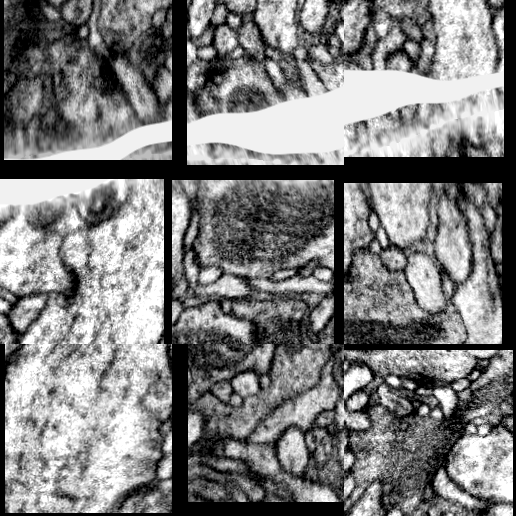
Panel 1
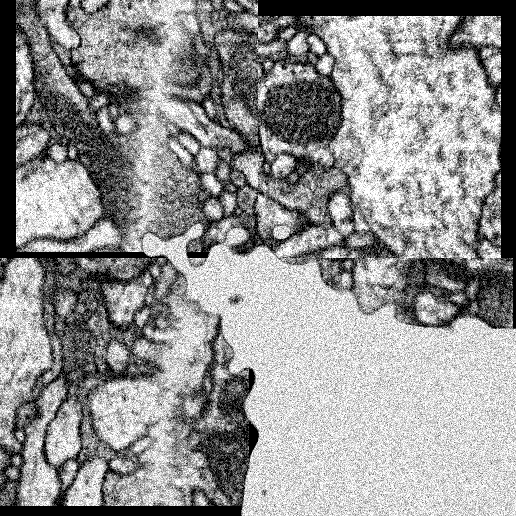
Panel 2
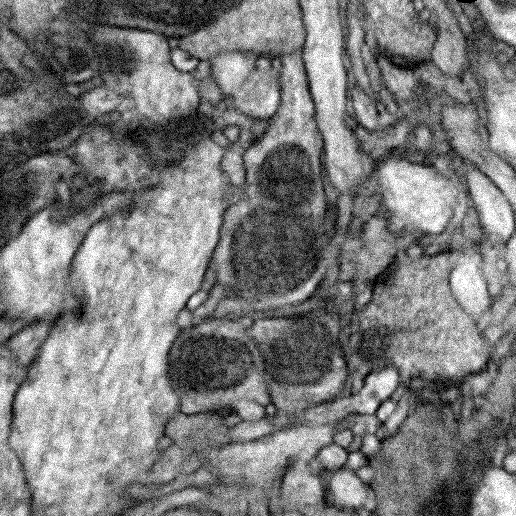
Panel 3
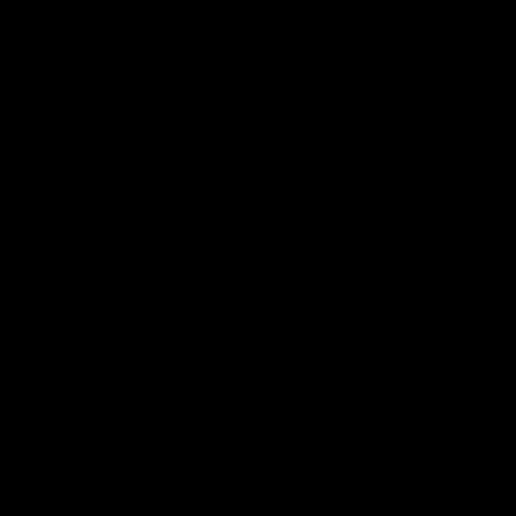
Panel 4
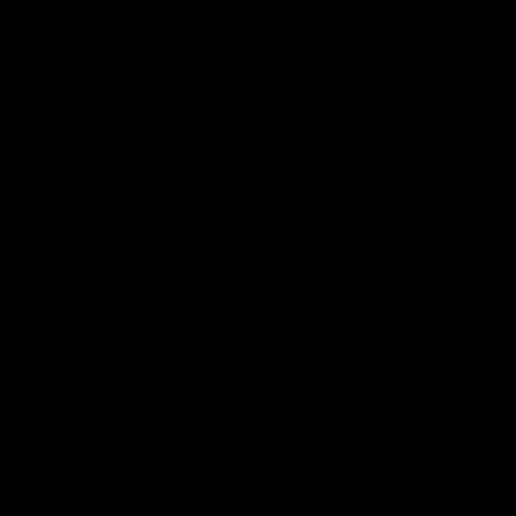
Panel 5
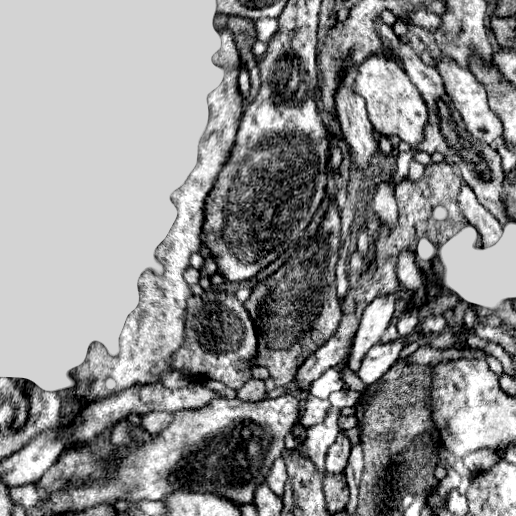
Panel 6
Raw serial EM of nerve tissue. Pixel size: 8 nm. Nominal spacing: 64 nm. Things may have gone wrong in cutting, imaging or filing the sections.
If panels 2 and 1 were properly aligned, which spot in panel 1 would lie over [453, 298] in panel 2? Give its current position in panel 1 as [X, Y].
[55, 1]

